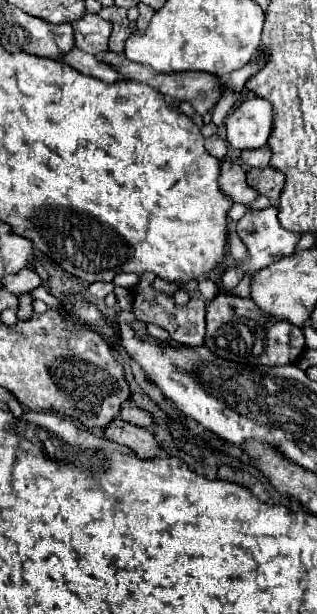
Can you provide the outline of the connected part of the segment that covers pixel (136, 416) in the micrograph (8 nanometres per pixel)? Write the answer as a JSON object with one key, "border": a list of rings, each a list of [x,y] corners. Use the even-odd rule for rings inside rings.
{"border":[[[123,403],[123,407],[121,407],[121,415],[119,415],[123,421],[131,421],[131,423],[135,423],[135,425],[141,425],[141,427],[153,427],[153,419],[151,419],[151,415],[147,413],[147,411],[143,411],[143,409],[139,409],[137,405],[133,405],[133,403]]]}

